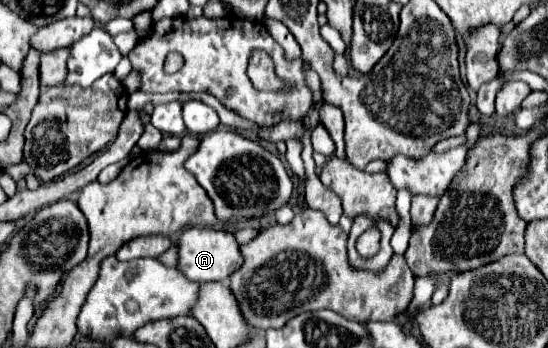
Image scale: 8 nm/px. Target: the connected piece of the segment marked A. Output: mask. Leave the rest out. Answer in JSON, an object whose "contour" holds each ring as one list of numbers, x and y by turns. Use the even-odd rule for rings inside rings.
{"contour":[[190,227,182,233,180,241,180,263,178,269,192,281,208,283,208,281,224,281,228,279,238,267,242,267,242,253,240,245,234,237,234,231,228,229,212,229,212,227]]}

